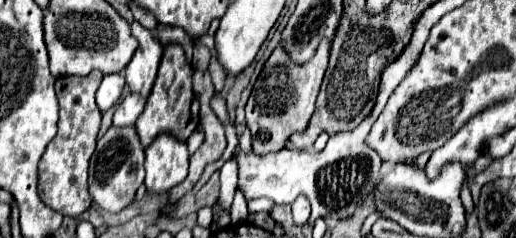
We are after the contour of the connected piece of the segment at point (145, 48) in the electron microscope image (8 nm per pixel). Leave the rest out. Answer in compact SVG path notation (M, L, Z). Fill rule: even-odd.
M132 22L132 36L140 42L140 46L124 70L126 84L132 92L148 98L162 58L162 44L156 40L154 32L146 30L140 22Z

